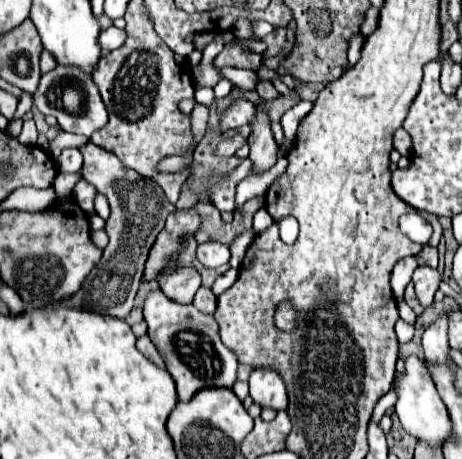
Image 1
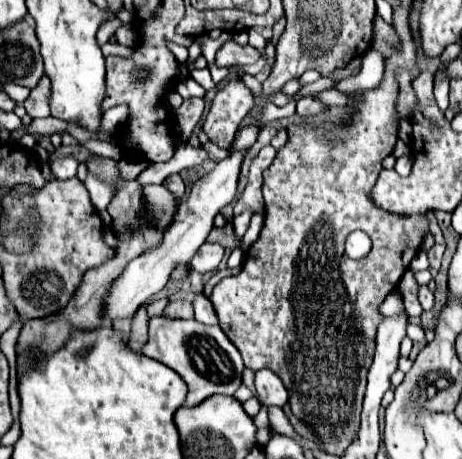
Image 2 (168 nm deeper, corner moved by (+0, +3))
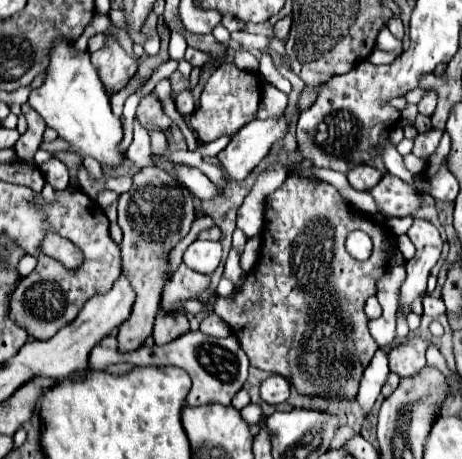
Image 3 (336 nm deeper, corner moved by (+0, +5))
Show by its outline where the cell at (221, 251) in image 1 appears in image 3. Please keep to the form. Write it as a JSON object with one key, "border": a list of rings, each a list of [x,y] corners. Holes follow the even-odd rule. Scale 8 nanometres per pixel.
{"border":[[[201,241],[191,243],[183,255],[183,263],[199,273],[213,273],[221,261],[221,243],[219,241]]]}

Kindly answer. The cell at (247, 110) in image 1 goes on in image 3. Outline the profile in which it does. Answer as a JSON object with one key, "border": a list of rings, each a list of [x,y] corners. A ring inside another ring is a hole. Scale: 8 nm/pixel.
{"border":[[[221,63],[215,73],[209,77],[201,99],[199,99],[199,109],[191,115],[191,127],[197,133],[197,137],[203,143],[215,141],[221,135],[233,135],[237,133],[245,123],[255,119],[259,101],[261,101],[261,83],[257,73],[251,71],[243,71],[239,67],[235,67],[233,63]]]}

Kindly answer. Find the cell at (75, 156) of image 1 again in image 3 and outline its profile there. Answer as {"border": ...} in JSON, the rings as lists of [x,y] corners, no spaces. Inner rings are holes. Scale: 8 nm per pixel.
{"border":[[[53,157],[51,161],[43,163],[41,169],[43,169],[45,179],[53,185],[53,189],[65,189],[69,185],[69,169],[63,161]]]}

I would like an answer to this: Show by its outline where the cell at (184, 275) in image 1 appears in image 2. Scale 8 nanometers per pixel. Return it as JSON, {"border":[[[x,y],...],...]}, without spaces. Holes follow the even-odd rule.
{"border":[[[171,301],[163,311],[163,317],[169,319],[193,319],[193,305],[189,301]]]}

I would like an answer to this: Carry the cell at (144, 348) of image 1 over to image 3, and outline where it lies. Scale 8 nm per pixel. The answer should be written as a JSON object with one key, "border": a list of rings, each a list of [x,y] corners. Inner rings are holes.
{"border":[[[145,167],[135,175],[133,187],[119,197],[117,209],[117,223],[123,231],[121,265],[137,293],[131,317],[119,327],[117,339],[121,351],[135,351],[153,331],[157,305],[167,279],[167,255],[189,233],[189,227],[195,221],[195,203],[191,191],[175,181],[165,169]]]}

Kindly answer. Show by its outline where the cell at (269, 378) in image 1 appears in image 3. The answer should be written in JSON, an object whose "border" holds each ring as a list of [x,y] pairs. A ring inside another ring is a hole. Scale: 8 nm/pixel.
{"border":[[[269,375],[263,383],[261,383],[261,399],[269,405],[279,405],[283,401],[287,401],[289,397],[289,381],[281,375]]]}

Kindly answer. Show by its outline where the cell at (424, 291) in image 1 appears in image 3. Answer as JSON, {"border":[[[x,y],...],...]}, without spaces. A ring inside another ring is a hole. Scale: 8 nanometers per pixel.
{"border":[[[425,295],[423,297],[423,309],[425,309],[425,315],[429,317],[439,317],[439,315],[445,315],[445,305],[439,297],[433,297],[433,295]]]}

